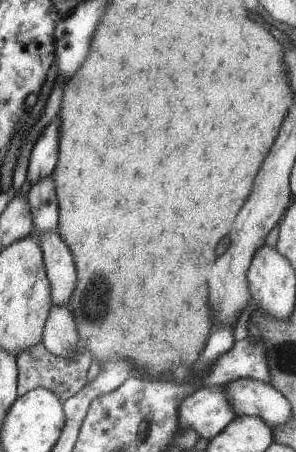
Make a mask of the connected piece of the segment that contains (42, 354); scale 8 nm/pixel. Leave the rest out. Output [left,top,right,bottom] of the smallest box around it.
[16,342,92,401]

